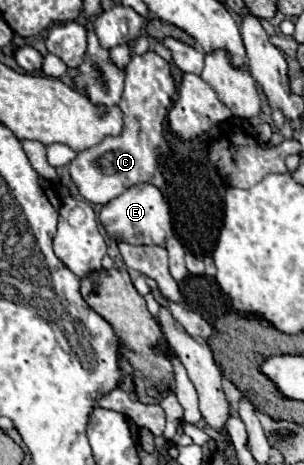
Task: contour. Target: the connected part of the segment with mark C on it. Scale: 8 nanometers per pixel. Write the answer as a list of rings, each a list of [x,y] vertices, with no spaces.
[[[148,50],[142,56],[134,54],[124,72],[124,94],[118,104],[124,112],[124,132],[76,154],[76,158],[70,162],[70,180],[78,186],[78,192],[90,204],[108,204],[132,184],[148,182],[154,176],[154,168],[158,164],[156,156],[168,152],[164,118],[168,114],[172,94],[176,92],[168,62],[156,52]]]

